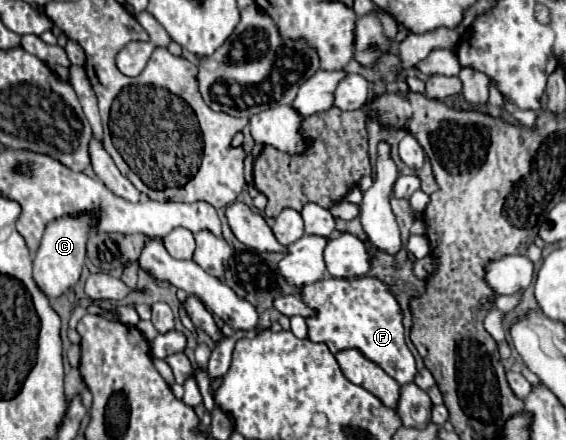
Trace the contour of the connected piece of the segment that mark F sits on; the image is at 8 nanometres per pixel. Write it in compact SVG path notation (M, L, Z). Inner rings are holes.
M326 274L316 284L304 286L298 298L316 312L314 316L306 318L308 340L326 344L332 354L356 348L368 360L378 364L400 386L414 380L416 360L406 344L404 324L402 324L404 312L396 294L392 292L392 286L378 280L376 276L346 280Z

